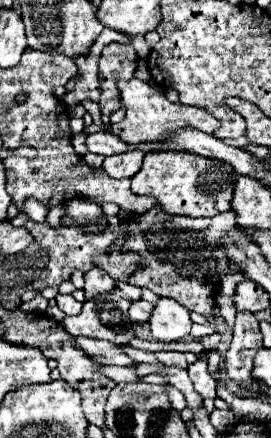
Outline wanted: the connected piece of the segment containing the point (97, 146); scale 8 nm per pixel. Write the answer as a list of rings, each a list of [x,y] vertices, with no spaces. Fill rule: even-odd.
[[[95,132],[87,136],[87,148],[93,154],[101,154],[101,156],[113,156],[113,154],[121,154],[127,152],[127,148],[133,148],[129,144],[121,144],[121,140],[117,140],[115,134],[107,134],[107,132]]]

